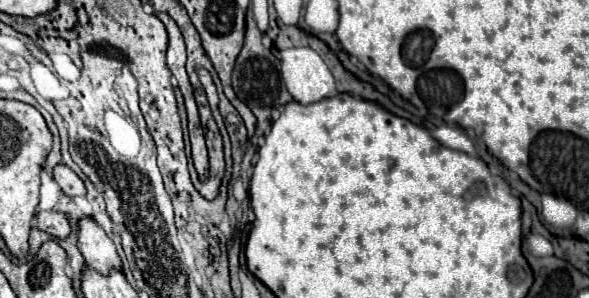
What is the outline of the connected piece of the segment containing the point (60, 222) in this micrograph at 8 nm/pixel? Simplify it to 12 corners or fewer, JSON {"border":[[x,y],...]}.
{"border":[[39,212],[35,226],[53,238],[71,234],[63,212]]}

